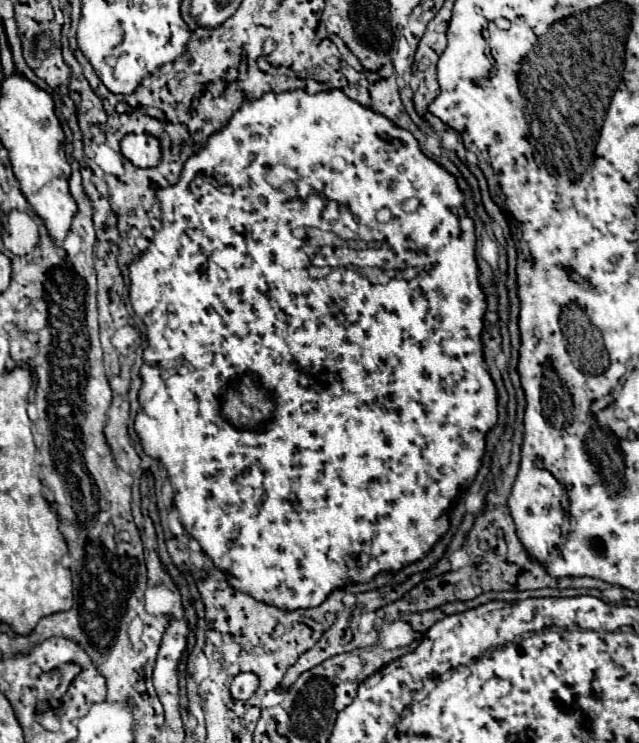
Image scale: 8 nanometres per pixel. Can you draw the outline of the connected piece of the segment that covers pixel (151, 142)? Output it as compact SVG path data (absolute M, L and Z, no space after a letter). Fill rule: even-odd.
M128 134L120 142L120 152L138 168L152 168L160 162L160 142L150 134Z

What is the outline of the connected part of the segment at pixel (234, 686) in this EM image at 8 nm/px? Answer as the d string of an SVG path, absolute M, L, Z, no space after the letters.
M252 672L238 674L230 684L230 694L236 700L248 700L258 688L258 678Z

